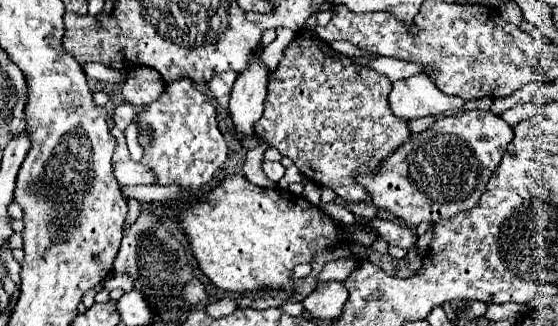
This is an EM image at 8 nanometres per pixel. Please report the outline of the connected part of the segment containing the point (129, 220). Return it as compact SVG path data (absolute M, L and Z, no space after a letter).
M136 199L128 200L128 213L126 215L123 229L129 228L138 218L141 213L142 203Z

